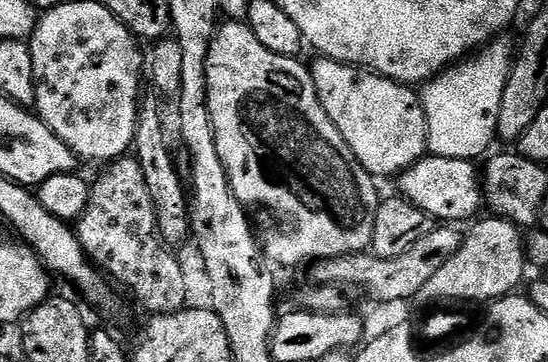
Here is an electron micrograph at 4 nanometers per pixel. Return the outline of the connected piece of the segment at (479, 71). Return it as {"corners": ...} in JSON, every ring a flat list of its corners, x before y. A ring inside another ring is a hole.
{"corners":[[504,40,489,42,487,46,475,51,471,56,449,66,441,74,423,83,419,91,420,103,428,125,428,150,435,157,480,160,493,149,492,142,497,141,498,108,502,100,502,92,506,88,508,74,512,71,514,57,513,47,510,48,500,41]]}

